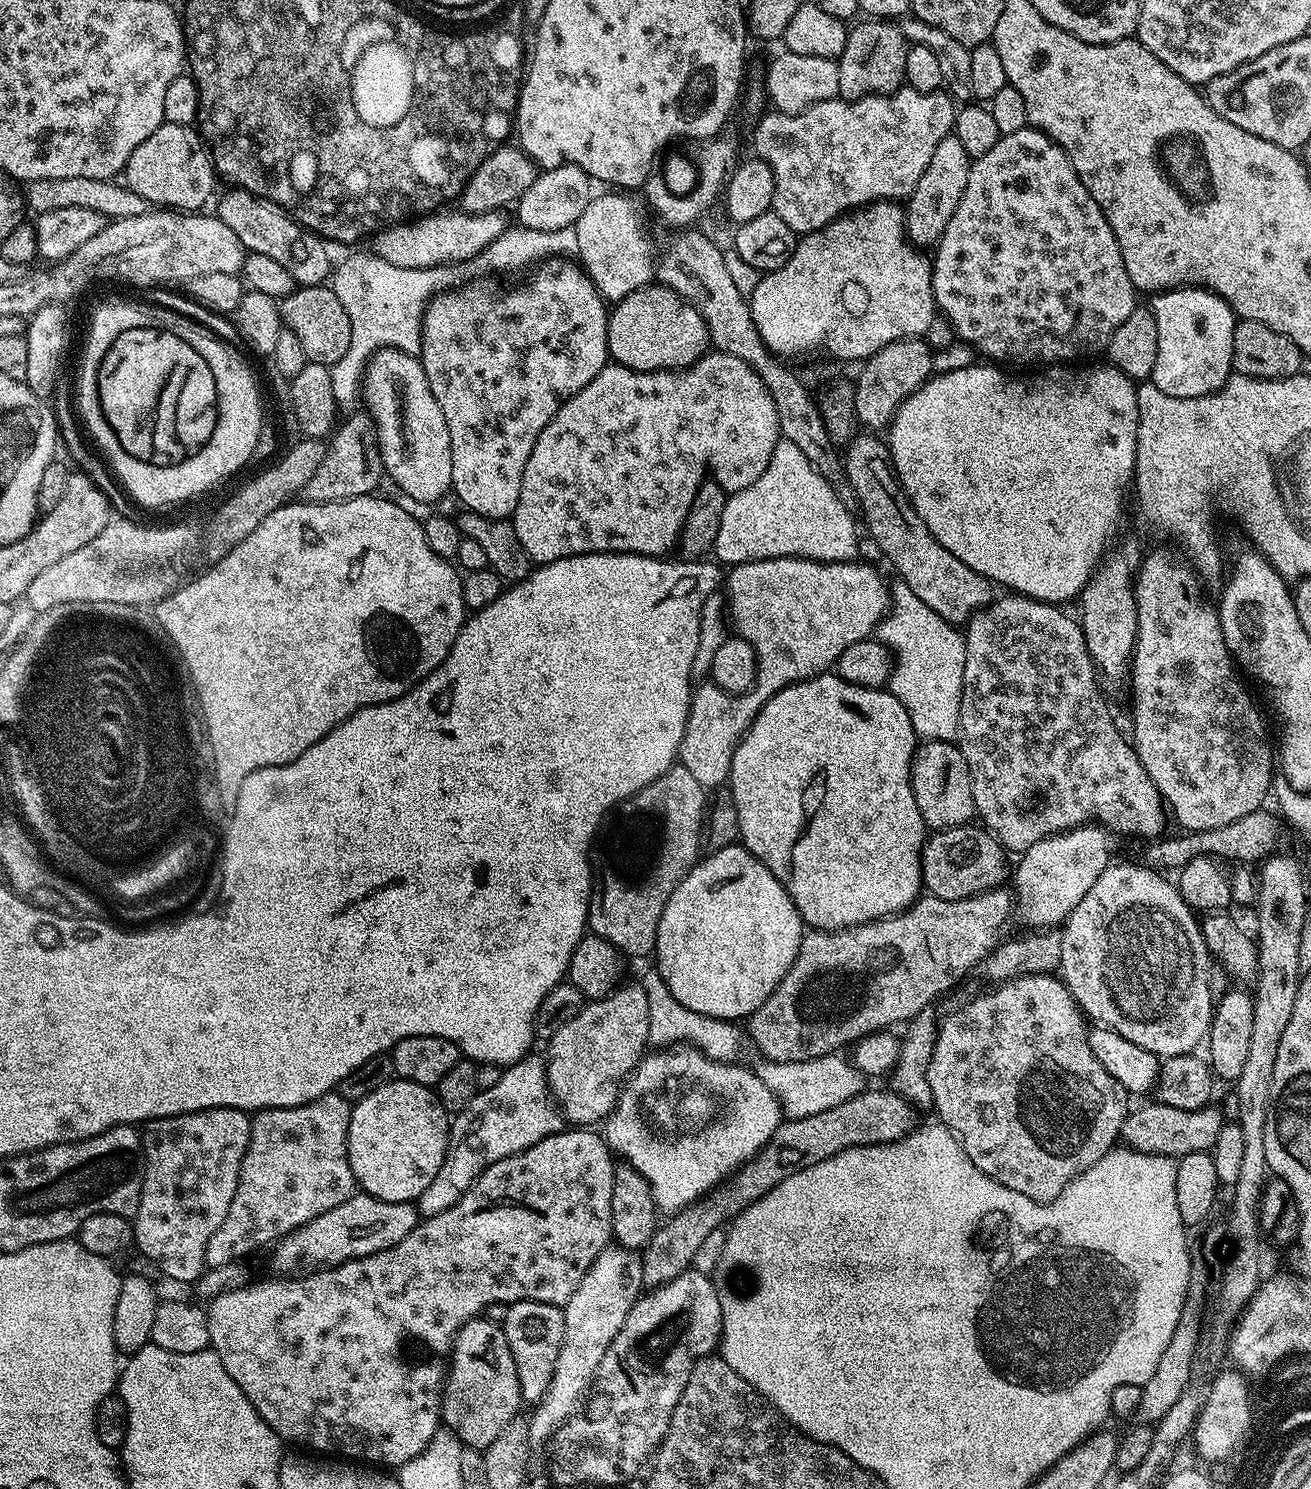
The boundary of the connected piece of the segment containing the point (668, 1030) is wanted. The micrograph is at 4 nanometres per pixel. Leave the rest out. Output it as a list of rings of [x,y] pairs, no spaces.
[[[650,968],[640,978],[643,990],[646,992],[646,1002],[649,1003],[649,1029],[647,1031],[648,1042],[651,1047],[672,1047],[674,1044],[691,1044],[706,1054],[711,1060],[732,1062],[737,1059],[736,1051],[740,1048],[740,1036],[742,1040],[742,1028],[739,1023],[723,1020],[722,1018],[710,1018],[697,1011],[689,1010],[683,1006],[666,986],[665,979],[659,971]]]

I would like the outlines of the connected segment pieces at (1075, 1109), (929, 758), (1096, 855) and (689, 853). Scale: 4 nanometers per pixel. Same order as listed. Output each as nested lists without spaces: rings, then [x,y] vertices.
[[[1059,975],[1019,976],[987,990],[989,992],[966,1001],[961,1008],[954,1009],[945,1020],[943,1017],[939,1021],[934,1054],[928,1067],[932,1108],[940,1115],[937,1116],[939,1123],[956,1133],[956,1139],[960,1141],[962,1150],[968,1155],[970,1162],[974,1162],[974,1166],[982,1170],[982,1174],[994,1178],[1002,1186],[1010,1186],[1010,1190],[1018,1190],[1018,1194],[1026,1194],[1026,1198],[1047,1202],[1058,1198],[1058,1194],[1066,1190],[1071,1180],[1078,1178],[1090,1166],[1094,1166],[1098,1158],[1112,1151],[1120,1140],[1120,1128],[1130,1111],[1130,1103],[1128,1104],[1130,1093],[1114,1078],[1110,1078],[1110,1074],[1106,1074],[1106,1066],[1102,1066],[1102,1062],[1094,1058],[1094,1050],[1090,1050],[1088,1041],[1089,1021],[1076,1005],[1075,997],[1070,994],[1070,990]]]
[[[925,740],[917,747],[912,756],[912,789],[914,790],[914,802],[918,802],[918,810],[929,829],[960,828],[973,819],[971,816],[977,815],[974,794],[970,786],[968,763],[959,747],[951,740]]]
[[[1093,822],[1042,838],[1026,849],[1019,857],[1020,865],[1014,868],[1014,908],[1018,920],[1020,916],[1021,922],[1028,924],[1024,926],[1032,930],[1063,925],[1074,906],[1086,898],[1086,890],[1098,882],[1098,874],[1113,863],[1111,838],[1109,829]]]
[[[683,766],[668,768],[666,774],[650,782],[650,786],[616,805],[613,820],[609,819],[606,824],[606,828],[612,831],[612,845],[594,868],[592,897],[588,903],[587,931],[591,935],[610,942],[625,957],[651,957],[655,953],[662,910],[666,910],[666,902],[670,902],[670,894],[674,894],[678,882],[682,882],[701,859],[705,807],[706,789]]]

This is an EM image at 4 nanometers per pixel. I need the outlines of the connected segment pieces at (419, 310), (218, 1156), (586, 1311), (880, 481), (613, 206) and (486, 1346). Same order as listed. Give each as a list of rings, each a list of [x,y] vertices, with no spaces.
[[[371,251],[356,252],[335,265],[330,276],[330,287],[338,294],[338,302],[350,317],[350,347],[338,362],[330,365],[330,383],[334,389],[337,409],[351,414],[362,404],[362,377],[369,358],[380,348],[397,348],[403,352],[419,353],[422,322],[428,301],[433,296],[455,289],[457,269],[407,268],[390,266]]]
[[[207,1108],[206,1110],[198,1110],[190,1114],[178,1114],[177,1116],[149,1120],[143,1125],[144,1181],[142,1182],[140,1205],[134,1217],[132,1235],[135,1247],[142,1254],[146,1254],[146,1258],[150,1258],[150,1262],[154,1262],[158,1266],[161,1277],[167,1278],[169,1276],[170,1279],[177,1280],[180,1284],[192,1286],[200,1279],[201,1272],[205,1271],[206,1245],[210,1243],[210,1237],[213,1236],[214,1230],[218,1230],[218,1226],[222,1226],[222,1222],[226,1219],[226,1214],[230,1211],[230,1202],[234,1202],[234,1190],[238,1190],[240,1167],[242,1166],[242,1158],[246,1154],[246,1146],[250,1142],[251,1125],[252,1121],[249,1113],[243,1108]]]
[[[609,1246],[602,1250],[602,1254],[598,1254],[598,1258],[594,1258],[590,1270],[586,1270],[586,1278],[582,1278],[578,1290],[574,1290],[574,1294],[570,1294],[570,1298],[562,1305],[564,1337],[562,1346],[558,1350],[558,1362],[554,1362],[554,1378],[550,1378],[550,1386],[546,1386],[546,1394],[542,1394],[542,1398],[535,1401],[533,1408],[536,1409],[533,1410],[532,1416],[527,1417],[528,1437],[533,1446],[540,1446],[547,1440],[549,1443],[555,1437],[556,1431],[563,1424],[567,1424],[571,1416],[577,1415],[581,1411],[582,1405],[593,1387],[596,1371],[602,1362],[602,1354],[606,1354],[614,1334],[618,1334],[618,1330],[622,1330],[622,1322],[626,1322],[626,1314],[630,1314],[634,1302],[641,1294],[642,1266],[639,1255],[633,1249]]]
[[[857,434],[846,446],[844,461],[844,476],[860,503],[860,512],[868,523],[868,532],[876,539],[878,547],[884,551],[884,556],[896,567],[899,579],[930,610],[934,610],[946,622],[957,626],[967,625],[975,612],[987,608],[994,599],[993,585],[985,576],[980,576],[966,562],[958,562],[930,530],[926,530],[926,522],[918,518],[914,506],[908,501],[904,488],[900,485],[900,477],[892,467],[892,455],[888,452],[887,443],[883,439],[875,440],[875,435]]]
[[[604,190],[601,196],[600,193],[593,195],[574,225],[578,234],[575,253],[578,263],[592,279],[596,291],[608,302],[626,298],[639,288],[647,288],[654,280],[652,240],[644,229],[644,220],[635,202],[628,196],[631,195],[616,190]]]
[[[487,1318],[466,1322],[452,1342],[452,1354],[440,1398],[443,1427],[454,1433],[464,1447],[483,1450],[490,1446],[490,1442],[494,1442],[494,1438],[498,1438],[498,1434],[506,1430],[508,1423],[521,1411],[520,1407],[522,1407],[522,1401],[518,1386],[518,1370],[514,1366],[514,1358],[510,1354],[510,1346],[506,1342],[503,1327],[490,1322]]]

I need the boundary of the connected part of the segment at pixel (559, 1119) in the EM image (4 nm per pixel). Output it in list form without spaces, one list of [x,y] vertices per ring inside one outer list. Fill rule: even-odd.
[[[535,1054],[522,1057],[501,1071],[494,1086],[482,1088],[462,1111],[455,1113],[448,1134],[448,1149],[444,1165],[434,1174],[434,1182],[422,1190],[418,1212],[427,1218],[450,1210],[470,1190],[470,1186],[494,1162],[524,1152],[542,1142],[542,1138],[563,1132],[564,1113],[560,1111],[548,1089],[548,1065]]]

